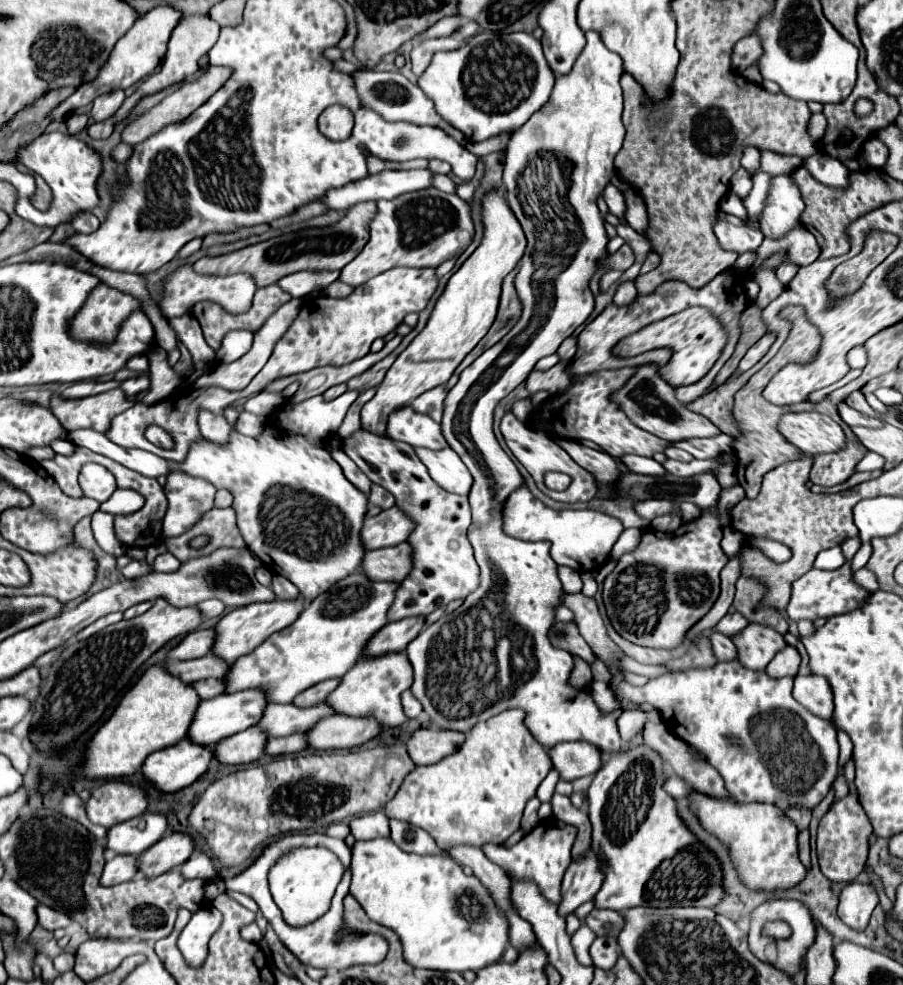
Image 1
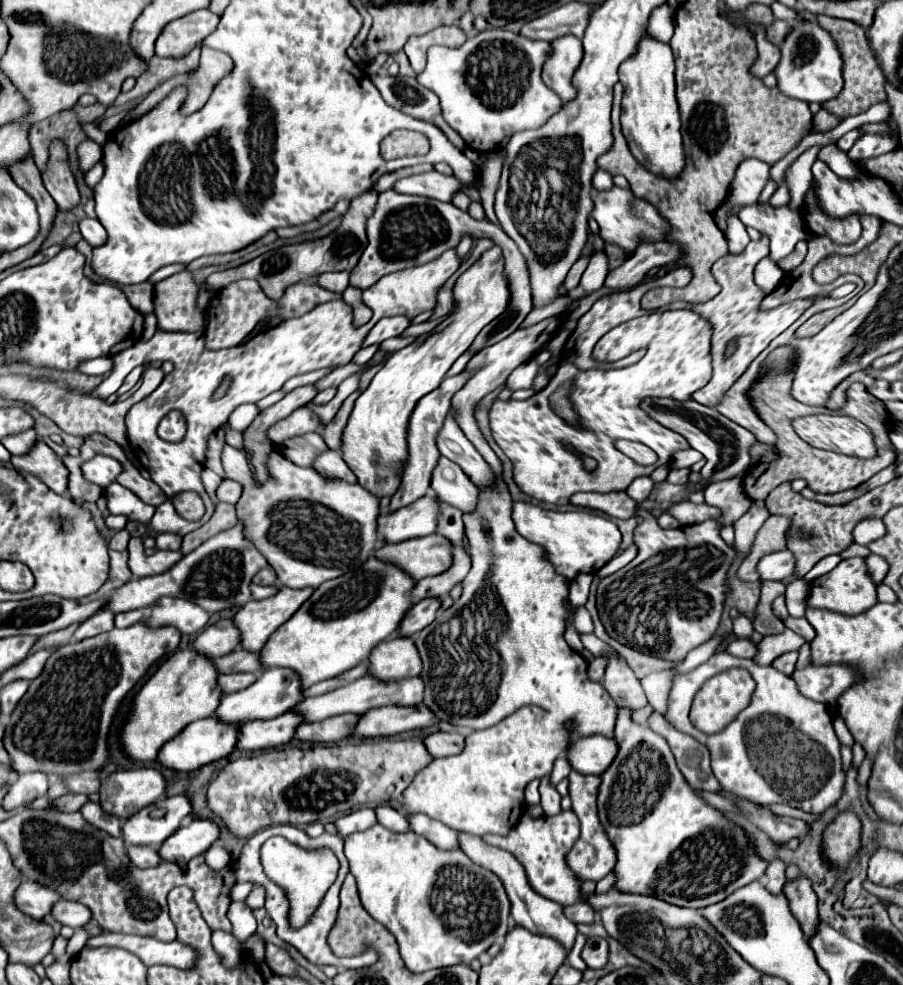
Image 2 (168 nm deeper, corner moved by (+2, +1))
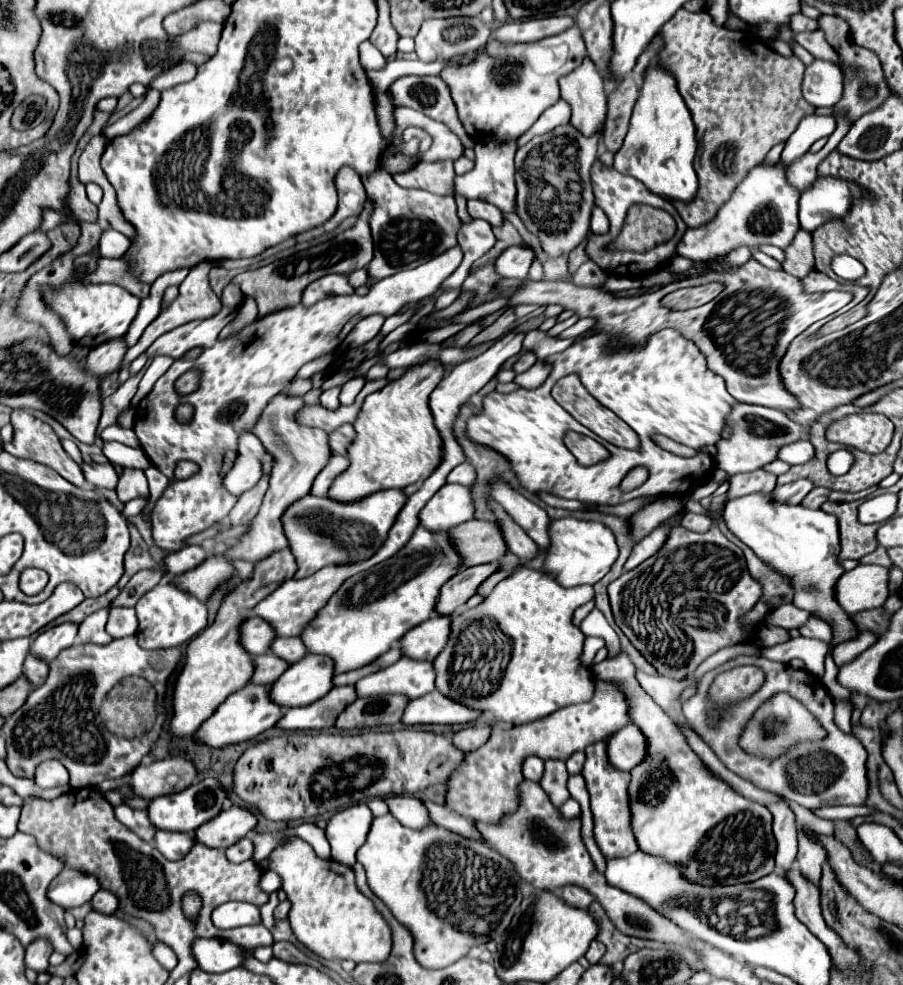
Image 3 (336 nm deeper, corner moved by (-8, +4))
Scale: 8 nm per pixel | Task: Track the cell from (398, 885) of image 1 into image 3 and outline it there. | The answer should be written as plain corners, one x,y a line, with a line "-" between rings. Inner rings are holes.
393,815
375,817
367,841
357,853
357,861
367,871
371,891
391,909
395,919
411,931
415,941
415,959
425,969
443,969
461,957
467,957
475,945
491,941
495,929
501,929
503,935
523,899
519,883
521,877
511,861
507,861
487,843
463,839
439,825
415,831
403,827

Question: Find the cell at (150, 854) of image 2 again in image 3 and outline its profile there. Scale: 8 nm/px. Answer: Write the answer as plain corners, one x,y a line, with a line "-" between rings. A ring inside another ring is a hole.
167,831
155,833
155,849
161,851
161,855
171,861
181,859
193,847
193,843
195,843
195,839
191,835
175,835
175,833
167,833

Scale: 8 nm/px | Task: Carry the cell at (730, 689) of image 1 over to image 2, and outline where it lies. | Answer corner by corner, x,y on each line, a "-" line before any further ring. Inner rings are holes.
717,652
695,670
675,676
669,694
667,718
679,732
693,736
709,748
713,774
723,790
731,794
757,804
787,804
791,808
815,814
823,814
843,796
845,770
841,766
839,740
835,736
827,706
805,698
797,690
793,678
773,666
761,666
755,660
733,658
727,652
-
735,666
751,670
753,680
757,682
751,704
719,734
701,734
689,720
693,694
701,688
703,680
-
753,738
761,738
763,744
753,742

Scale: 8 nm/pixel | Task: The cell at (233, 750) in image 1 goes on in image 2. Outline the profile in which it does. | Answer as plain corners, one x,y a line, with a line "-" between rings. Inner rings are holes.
287,712
269,720
245,722
239,730
237,748
261,750
261,748
283,746
293,740
297,726
301,726
303,722
305,722
303,714
297,714
297,712

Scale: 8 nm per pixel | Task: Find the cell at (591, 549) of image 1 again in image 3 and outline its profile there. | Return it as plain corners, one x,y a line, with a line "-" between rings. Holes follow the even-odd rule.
575,517
553,519
547,527
549,547
545,549
543,569
553,575
563,587
573,585
595,585
617,561
619,547
613,531
599,521
581,521

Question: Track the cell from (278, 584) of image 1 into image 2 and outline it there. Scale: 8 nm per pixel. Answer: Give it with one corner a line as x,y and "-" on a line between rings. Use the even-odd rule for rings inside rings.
254,583
250,584
250,590
252,593
252,598
256,600
269,598
269,596
273,596
275,592
277,592
277,586
259,586

